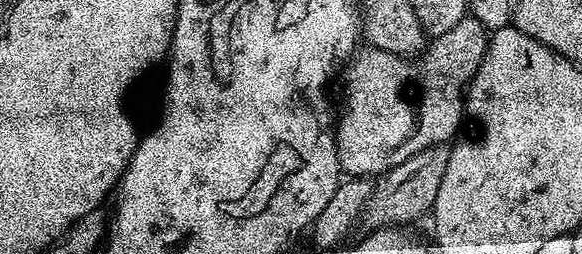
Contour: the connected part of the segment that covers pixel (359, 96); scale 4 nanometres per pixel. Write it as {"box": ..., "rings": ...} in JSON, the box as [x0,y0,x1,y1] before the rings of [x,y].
{"box":[333,16,489,176],"rings":[[[468,16],[461,19],[457,24],[453,24],[453,28],[449,28],[449,32],[441,32],[440,34],[434,35],[434,37],[426,43],[422,53],[415,57],[379,50],[375,46],[368,44],[364,45],[362,48],[356,49],[355,53],[351,55],[349,61],[341,70],[341,78],[343,74],[343,115],[341,115],[340,118],[338,115],[337,125],[333,130],[335,135],[335,146],[339,149],[340,171],[347,176],[371,176],[367,174],[379,176],[388,170],[392,170],[397,164],[401,164],[406,158],[413,156],[417,152],[421,152],[425,148],[450,143],[452,139],[456,137],[454,134],[459,130],[459,121],[464,121],[465,91],[471,81],[471,77],[475,75],[477,68],[481,64],[481,60],[485,56],[488,41],[489,32],[481,24],[481,20]]]}

